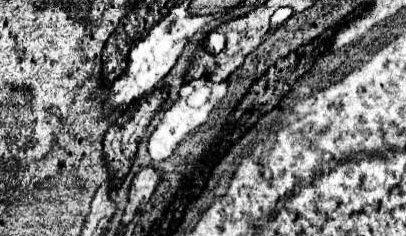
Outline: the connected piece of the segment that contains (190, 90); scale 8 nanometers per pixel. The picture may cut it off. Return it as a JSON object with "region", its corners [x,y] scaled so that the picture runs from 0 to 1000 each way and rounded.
{"region":[[[505,322],[490,331],[490,339],[470,339],[466,356],[451,356],[446,381],[441,381],[436,432],[426,432],[416,458],[406,458],[397,517],[387,525],[387,542],[377,551],[377,568],[372,568],[372,585],[362,602],[362,636],[367,636],[372,678],[377,686],[397,686],[397,678],[416,669],[421,644],[436,627],[436,610],[451,593],[456,568],[466,568],[470,551],[480,551],[495,525],[505,525],[510,500],[515,500],[515,483],[525,475],[525,458],[559,398],[559,373],[564,373],[564,347],[530,356],[530,347],[510,339]]]}

